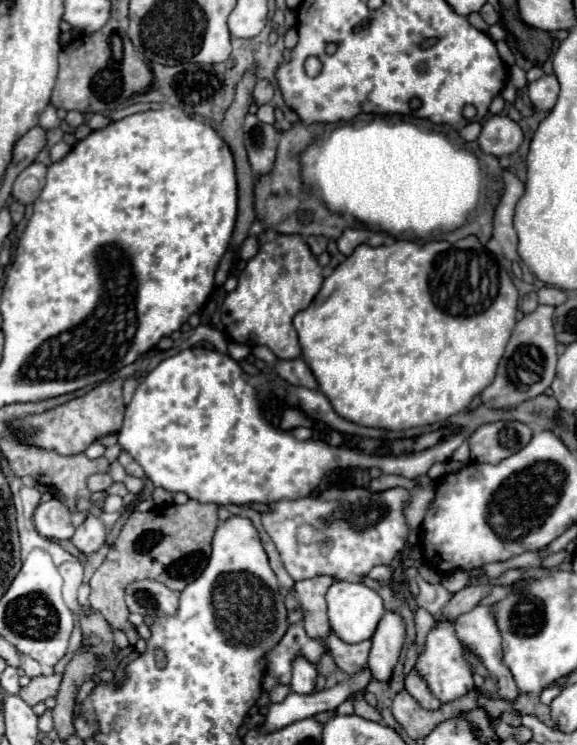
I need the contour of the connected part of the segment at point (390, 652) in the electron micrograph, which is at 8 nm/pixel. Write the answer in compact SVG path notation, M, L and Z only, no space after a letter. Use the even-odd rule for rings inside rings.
M388 610L372 636L372 650L368 658L368 666L372 676L378 680L388 680L392 676L392 668L398 662L400 648L406 638L406 622L396 610Z

